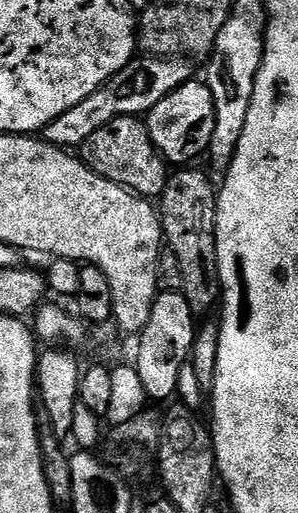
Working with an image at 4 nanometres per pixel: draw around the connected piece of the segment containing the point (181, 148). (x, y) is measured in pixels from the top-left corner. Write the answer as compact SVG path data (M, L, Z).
M192 79L177 91L165 95L157 107L153 107L145 115L145 124L149 131L149 139L153 139L153 147L163 156L171 167L187 167L200 156L206 154L209 143L213 139L213 123L215 108L213 107L213 91L209 91L206 80Z

